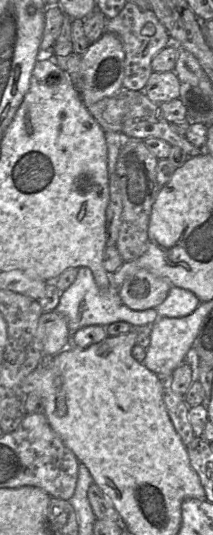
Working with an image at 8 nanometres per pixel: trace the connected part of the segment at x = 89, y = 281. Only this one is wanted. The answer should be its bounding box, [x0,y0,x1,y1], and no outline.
[53,267,159,337]

